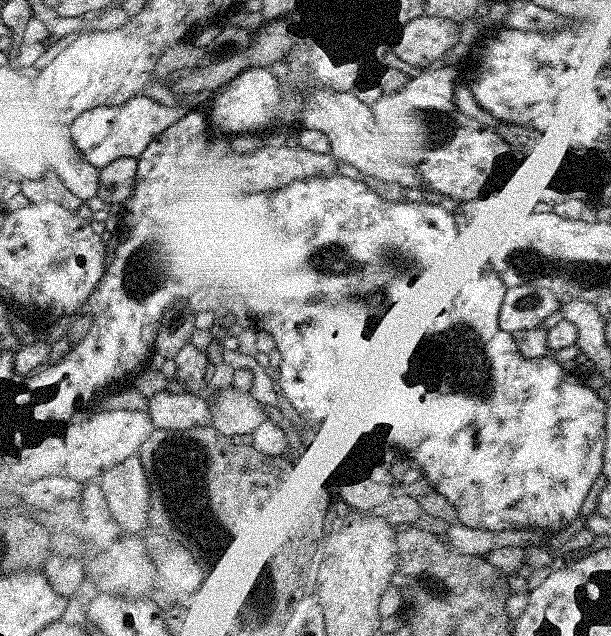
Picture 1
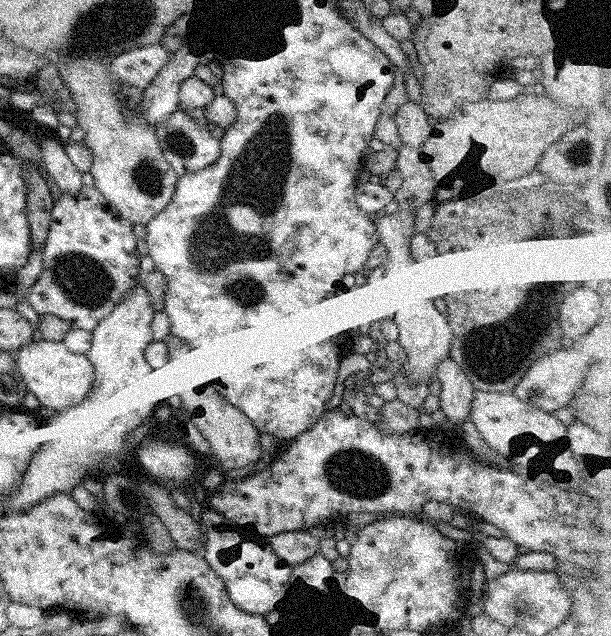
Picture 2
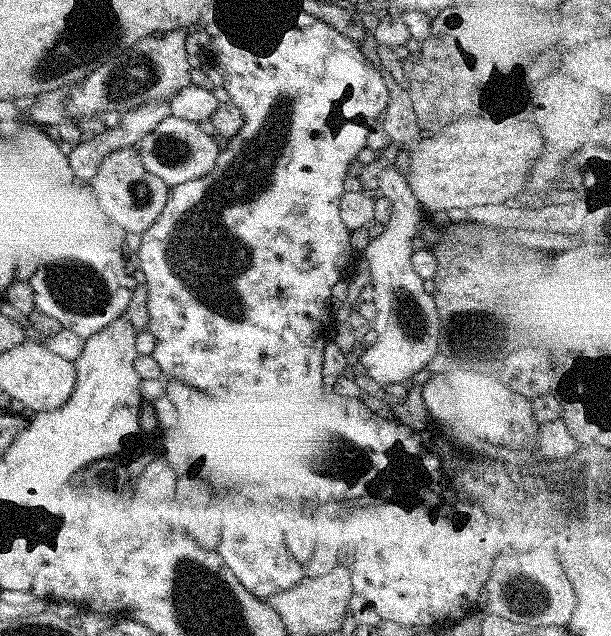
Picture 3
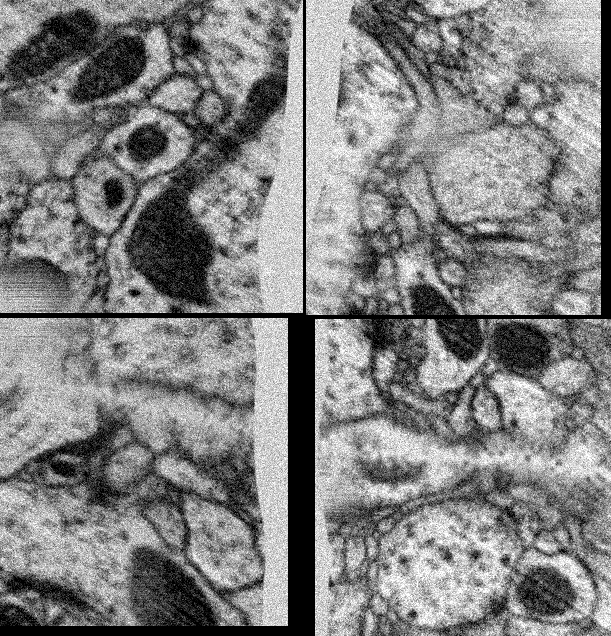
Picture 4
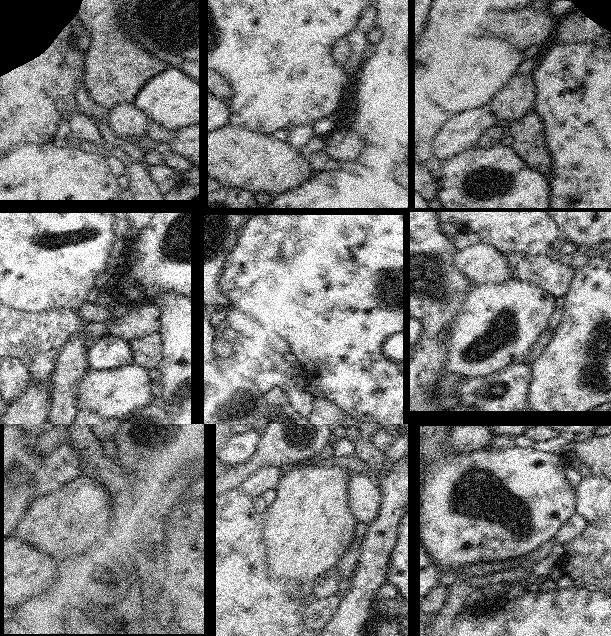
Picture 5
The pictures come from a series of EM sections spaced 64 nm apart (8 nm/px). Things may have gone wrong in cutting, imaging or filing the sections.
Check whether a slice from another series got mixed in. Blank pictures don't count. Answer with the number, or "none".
none

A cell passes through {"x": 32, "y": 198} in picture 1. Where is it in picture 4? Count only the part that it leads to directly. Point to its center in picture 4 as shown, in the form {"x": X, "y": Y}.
{"x": 337, "y": 616}

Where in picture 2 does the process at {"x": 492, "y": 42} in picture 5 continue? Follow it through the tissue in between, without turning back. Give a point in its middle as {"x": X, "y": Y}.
{"x": 62, "y": 381}

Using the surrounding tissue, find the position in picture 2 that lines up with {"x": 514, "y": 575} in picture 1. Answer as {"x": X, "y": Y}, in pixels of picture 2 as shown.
{"x": 408, "y": 17}

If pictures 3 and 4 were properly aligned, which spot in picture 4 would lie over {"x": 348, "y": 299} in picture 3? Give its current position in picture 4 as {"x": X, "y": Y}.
{"x": 372, "y": 299}

